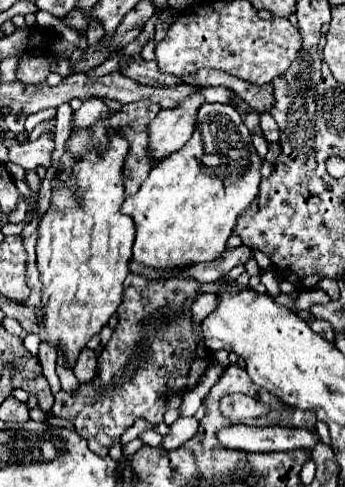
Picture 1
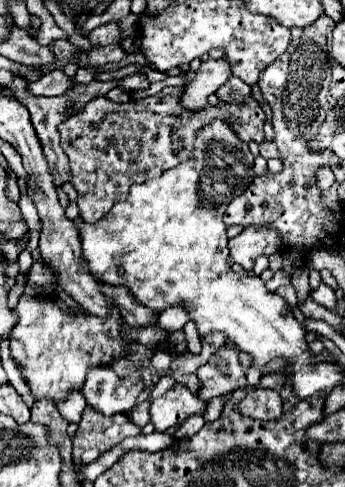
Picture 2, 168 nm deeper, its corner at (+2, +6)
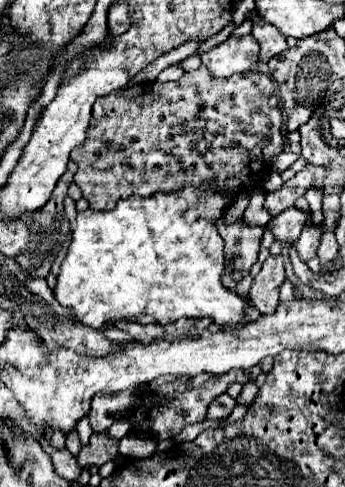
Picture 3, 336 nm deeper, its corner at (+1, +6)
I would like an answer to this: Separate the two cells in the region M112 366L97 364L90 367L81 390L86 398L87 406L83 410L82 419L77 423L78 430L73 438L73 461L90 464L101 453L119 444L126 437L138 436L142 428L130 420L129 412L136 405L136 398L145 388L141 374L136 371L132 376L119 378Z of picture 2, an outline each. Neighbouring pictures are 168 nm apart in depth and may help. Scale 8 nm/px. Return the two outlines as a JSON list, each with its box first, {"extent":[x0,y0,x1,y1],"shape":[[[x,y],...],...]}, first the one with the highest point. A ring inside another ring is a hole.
[{"extent":[81,364,145,416],"shape":[[[108,364],[93,365],[81,388],[87,405],[105,416],[132,411],[138,394],[145,388],[138,371],[127,378],[119,378],[112,369]]]},{"extent":[73,405,142,464],"shape":[[[87,405],[73,438],[73,461],[90,464],[101,453],[119,444],[126,437],[138,436],[142,428],[130,420],[129,413],[105,416]]]}]

